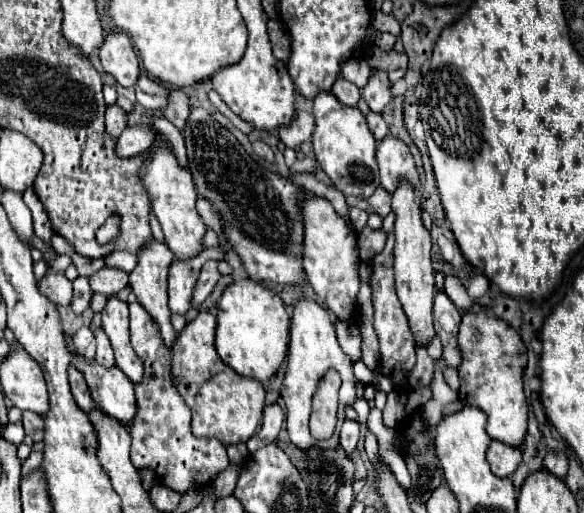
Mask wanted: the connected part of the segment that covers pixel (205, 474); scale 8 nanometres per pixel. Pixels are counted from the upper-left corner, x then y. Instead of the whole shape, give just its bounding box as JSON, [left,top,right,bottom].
[128,298,230,492]

